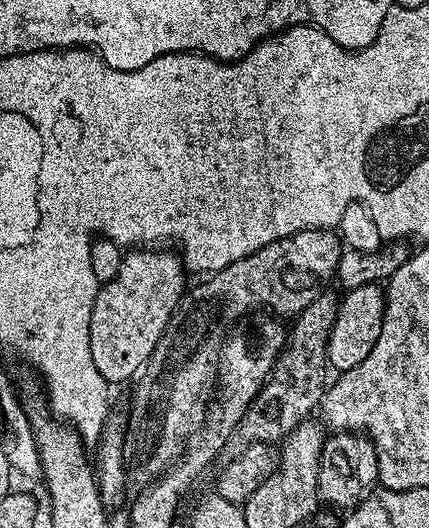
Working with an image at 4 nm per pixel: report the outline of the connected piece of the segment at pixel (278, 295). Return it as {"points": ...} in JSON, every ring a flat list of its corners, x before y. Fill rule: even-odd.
{"points":[[330,229,297,231,292,237,277,239,269,243,269,247,261,247,261,251,245,255,245,259,237,259,237,263,229,263,229,267,210,274,206,279,200,280,203,281,200,285,195,285,192,289,190,286,189,291,184,292,161,339,155,345,153,355,134,382,136,385,135,394,131,397,131,418,128,416,125,421,125,448,129,477,134,484,136,481,136,486,150,485,183,456,185,439,190,438,196,432,196,426,204,420,205,402,212,396,213,382,217,377,219,349,232,328,230,325,238,317,245,316,250,309,268,309,271,312,268,314,279,319,298,317,301,311,305,311,305,307,309,307,309,303,313,303,313,299,317,299,330,286,327,284,332,284,344,250,338,232]]}

